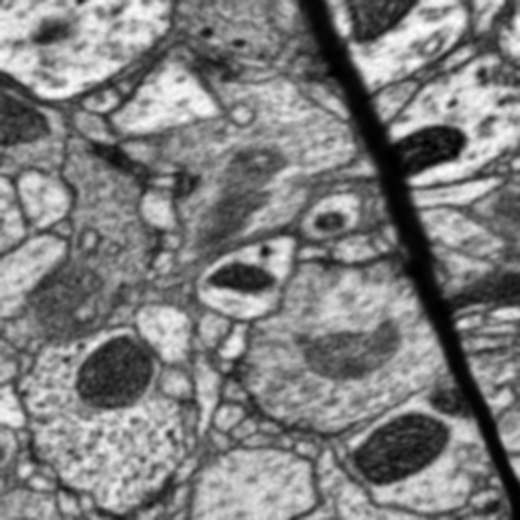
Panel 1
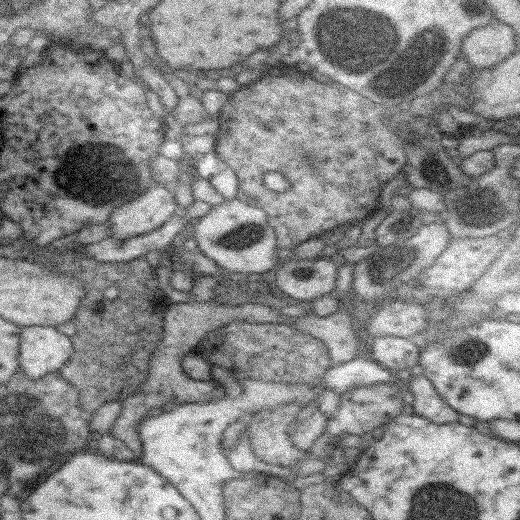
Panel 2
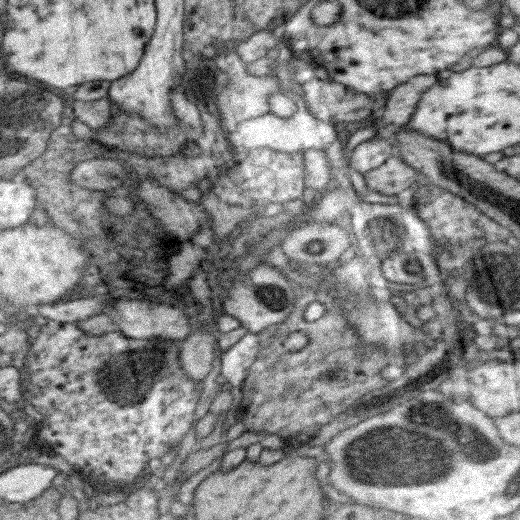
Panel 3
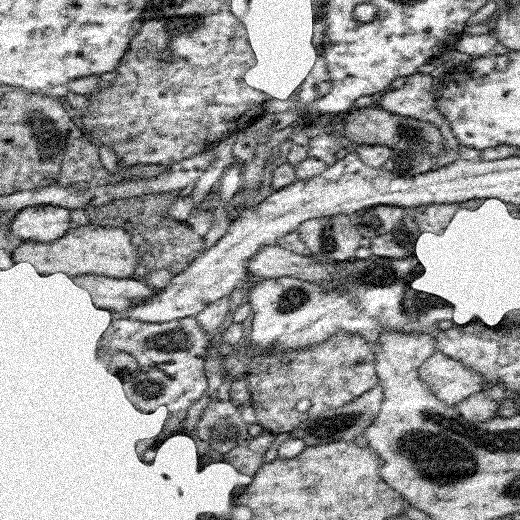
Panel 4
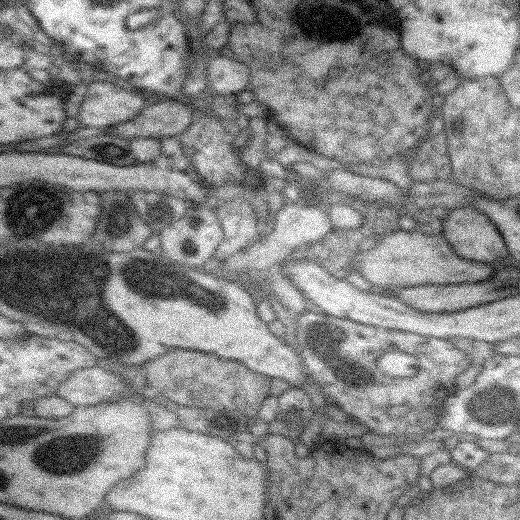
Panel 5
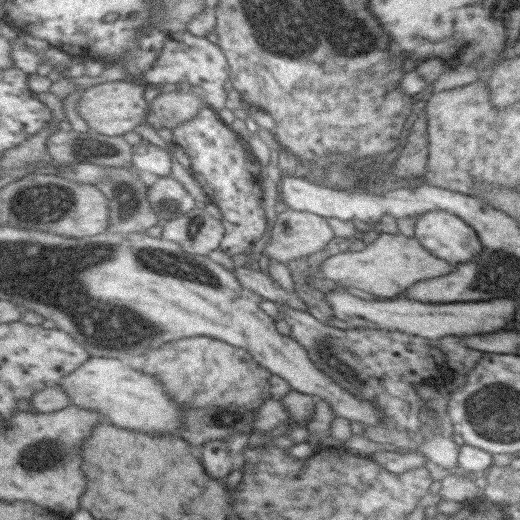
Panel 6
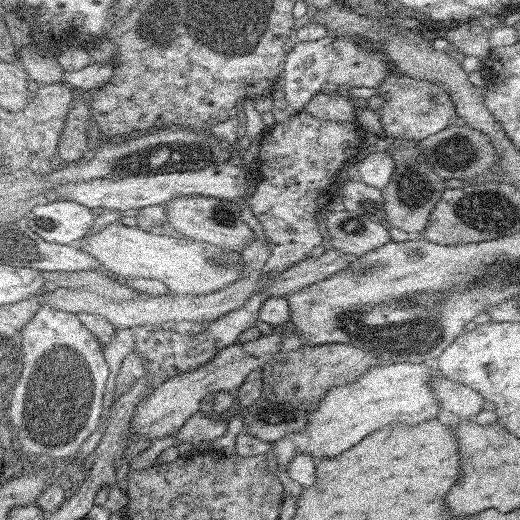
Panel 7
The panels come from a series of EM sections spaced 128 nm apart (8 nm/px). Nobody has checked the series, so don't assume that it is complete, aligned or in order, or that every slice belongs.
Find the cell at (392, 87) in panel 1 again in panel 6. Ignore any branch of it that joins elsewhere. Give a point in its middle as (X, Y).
(113, 107)

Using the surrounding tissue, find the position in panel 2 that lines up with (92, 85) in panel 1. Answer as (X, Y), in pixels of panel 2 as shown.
(115, 461)

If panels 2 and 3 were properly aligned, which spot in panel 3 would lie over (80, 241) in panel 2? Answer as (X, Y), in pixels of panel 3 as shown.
(86, 320)

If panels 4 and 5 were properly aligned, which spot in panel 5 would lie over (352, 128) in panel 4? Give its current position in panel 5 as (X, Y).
(172, 124)

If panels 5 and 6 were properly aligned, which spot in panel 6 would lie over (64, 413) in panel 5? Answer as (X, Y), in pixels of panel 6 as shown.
(53, 410)

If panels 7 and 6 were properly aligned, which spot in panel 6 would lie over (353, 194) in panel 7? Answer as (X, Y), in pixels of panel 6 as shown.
(181, 187)

